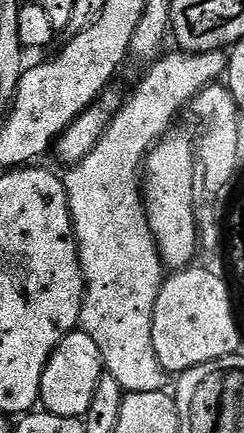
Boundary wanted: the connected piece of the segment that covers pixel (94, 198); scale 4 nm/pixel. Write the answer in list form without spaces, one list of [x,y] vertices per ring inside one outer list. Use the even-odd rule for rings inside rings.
[[[224,49],[207,52],[174,51],[171,54],[170,52],[164,53],[163,56],[159,57],[154,64],[146,69],[147,74],[134,88],[131,96],[128,99],[126,97],[118,111],[112,115],[111,123],[104,130],[103,137],[97,142],[97,146],[93,146],[93,150],[89,150],[89,154],[85,154],[85,158],[80,164],[70,165],[66,169],[67,176],[64,175],[62,177],[63,185],[67,191],[67,201],[71,211],[71,225],[75,231],[75,241],[79,243],[79,266],[83,271],[83,305],[81,306],[79,328],[85,334],[89,334],[89,338],[93,338],[93,342],[97,342],[97,350],[101,350],[104,369],[110,376],[117,378],[117,382],[122,386],[124,393],[162,392],[169,384],[169,373],[161,366],[161,362],[157,362],[157,350],[153,350],[153,306],[157,306],[157,294],[161,290],[165,279],[165,265],[159,256],[159,251],[155,245],[155,235],[151,233],[151,227],[147,221],[147,206],[143,199],[143,186],[141,183],[143,179],[143,161],[147,159],[148,152],[167,135],[169,129],[174,125],[171,123],[174,122],[175,116],[180,110],[183,109],[184,111],[201,90],[220,81],[226,75],[227,70],[227,52]]]

